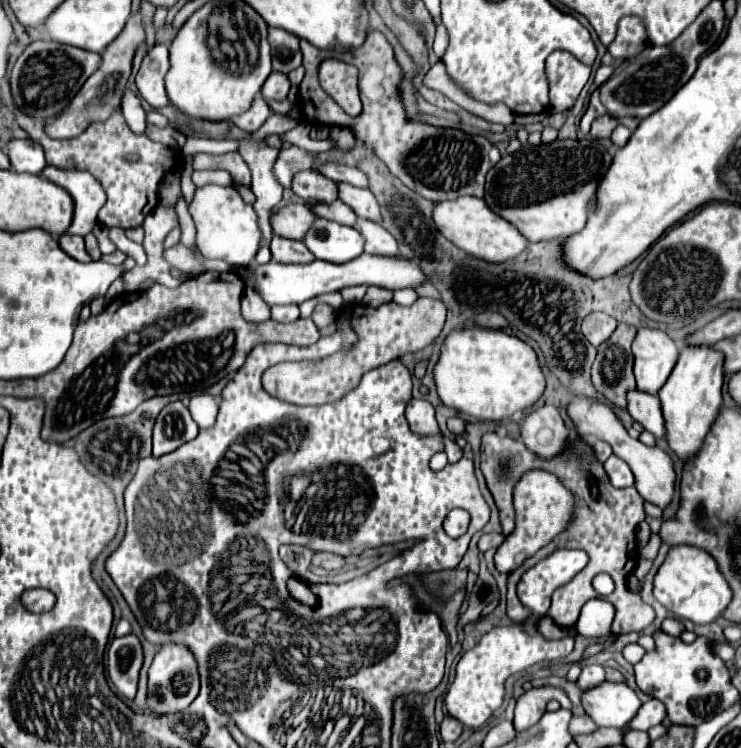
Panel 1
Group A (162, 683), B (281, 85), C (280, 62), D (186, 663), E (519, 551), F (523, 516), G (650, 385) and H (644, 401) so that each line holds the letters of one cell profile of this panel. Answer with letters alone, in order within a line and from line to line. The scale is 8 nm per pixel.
A D
B
C
E F
G
H

